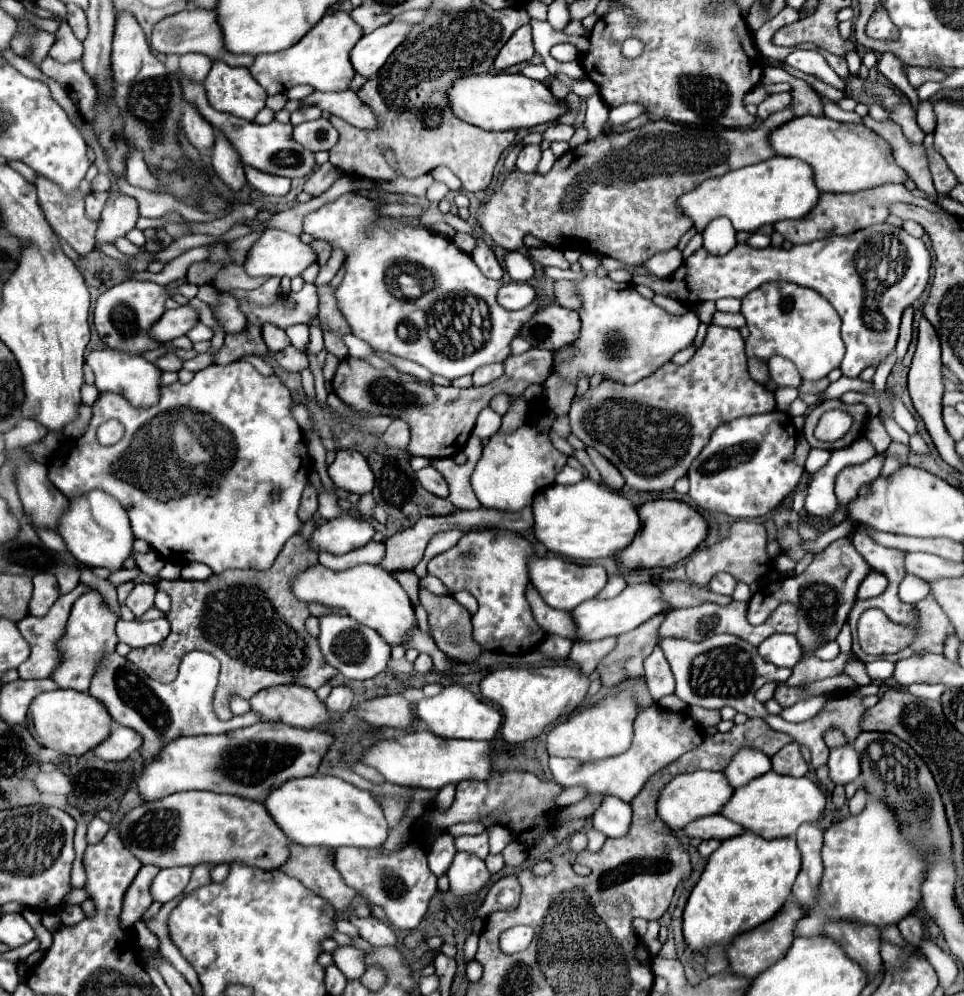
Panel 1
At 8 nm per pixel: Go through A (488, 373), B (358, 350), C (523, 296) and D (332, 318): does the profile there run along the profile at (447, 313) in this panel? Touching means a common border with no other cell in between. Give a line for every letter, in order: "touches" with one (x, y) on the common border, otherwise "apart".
A: touches (486, 365)
B: touches (363, 341)
C: touches (510, 309)
D: touches (341, 311)

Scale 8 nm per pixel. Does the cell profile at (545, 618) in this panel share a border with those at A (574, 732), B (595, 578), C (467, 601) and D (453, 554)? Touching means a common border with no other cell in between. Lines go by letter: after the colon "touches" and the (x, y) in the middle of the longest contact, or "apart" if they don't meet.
A: apart
B: touches (547, 603)
C: apart
D: touches (532, 611)

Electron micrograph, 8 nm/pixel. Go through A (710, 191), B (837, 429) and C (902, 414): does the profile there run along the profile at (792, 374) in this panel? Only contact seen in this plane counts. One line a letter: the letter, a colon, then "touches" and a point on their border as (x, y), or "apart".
A: apart
B: apart
C: apart

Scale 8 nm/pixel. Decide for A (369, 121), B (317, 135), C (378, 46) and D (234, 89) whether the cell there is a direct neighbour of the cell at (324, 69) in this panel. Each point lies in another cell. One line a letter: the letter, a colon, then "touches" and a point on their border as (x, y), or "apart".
A: touches (331, 92)
B: apart
C: touches (349, 54)
D: touches (257, 82)

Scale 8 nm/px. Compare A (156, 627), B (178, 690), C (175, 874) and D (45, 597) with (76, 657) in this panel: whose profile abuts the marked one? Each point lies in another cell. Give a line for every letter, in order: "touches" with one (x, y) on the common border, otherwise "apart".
A: touches (115, 630)
B: touches (96, 669)
C: apart
D: apart

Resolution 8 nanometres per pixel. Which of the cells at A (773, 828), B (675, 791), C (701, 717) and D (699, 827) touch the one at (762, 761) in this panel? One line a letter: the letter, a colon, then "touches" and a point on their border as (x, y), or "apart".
A: touches (753, 780)
B: touches (727, 780)
C: apart
D: apart

